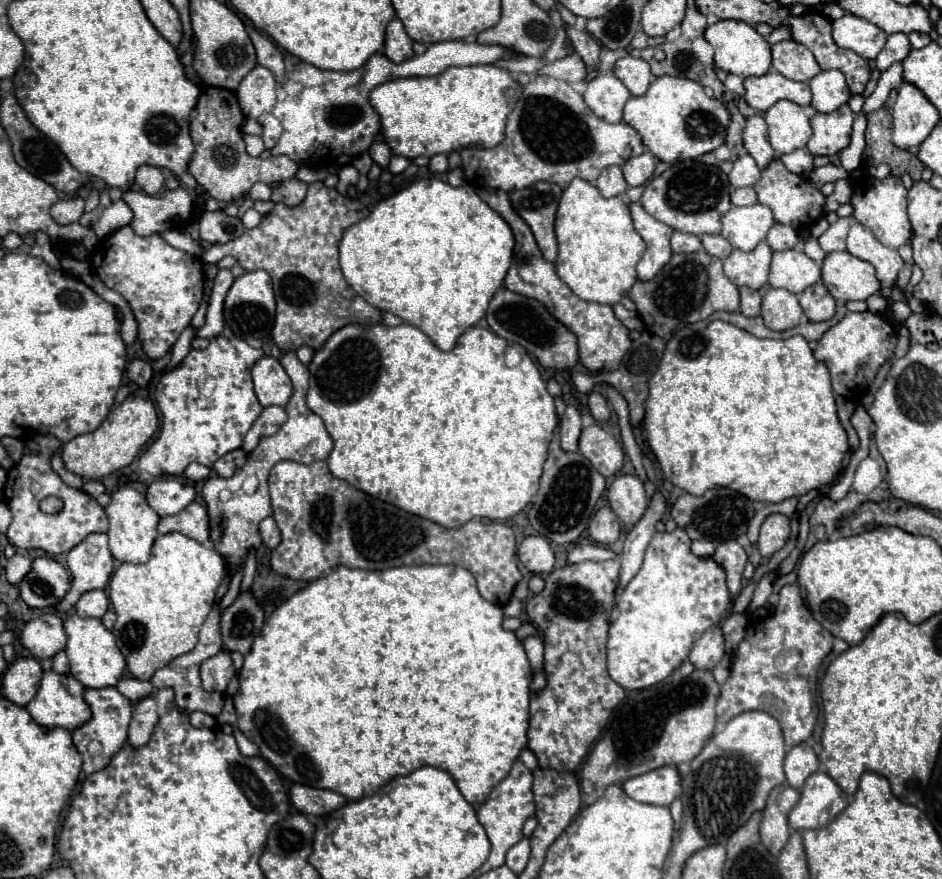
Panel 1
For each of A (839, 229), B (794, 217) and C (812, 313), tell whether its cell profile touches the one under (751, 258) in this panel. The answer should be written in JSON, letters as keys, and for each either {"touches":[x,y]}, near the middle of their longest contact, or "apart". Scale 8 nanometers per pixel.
{"A":"apart","B":"apart","C":"apart"}

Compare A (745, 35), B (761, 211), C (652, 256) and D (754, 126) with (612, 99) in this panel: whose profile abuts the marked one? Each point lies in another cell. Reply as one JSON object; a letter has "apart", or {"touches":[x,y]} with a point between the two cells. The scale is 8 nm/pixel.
{"A":"apart","B":"apart","C":"apart","D":"apart"}

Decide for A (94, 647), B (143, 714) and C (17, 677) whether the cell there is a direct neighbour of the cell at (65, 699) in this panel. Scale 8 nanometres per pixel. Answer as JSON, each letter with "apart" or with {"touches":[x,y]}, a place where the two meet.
{"A":{"touches":[76,680]},"B":"apart","C":{"touches":[37,690]}}

